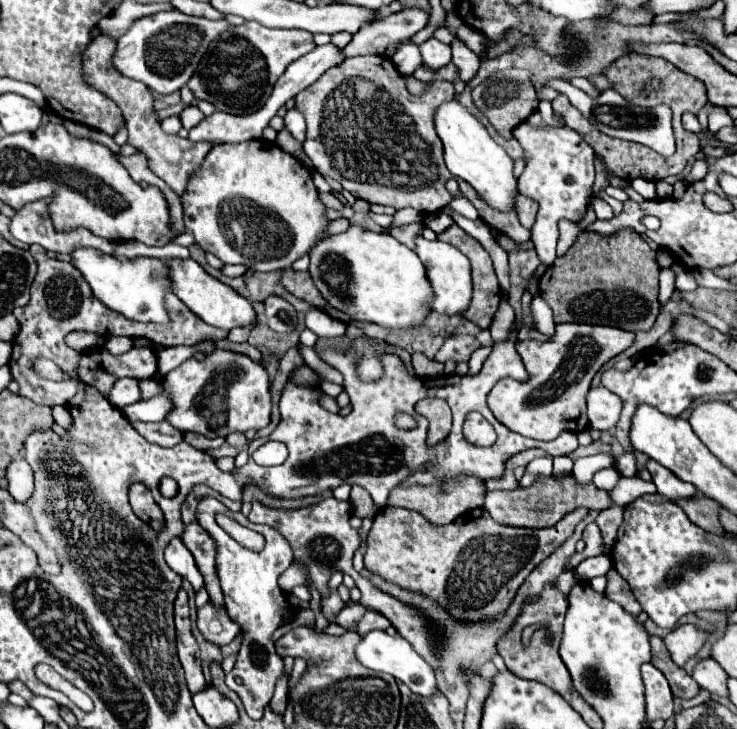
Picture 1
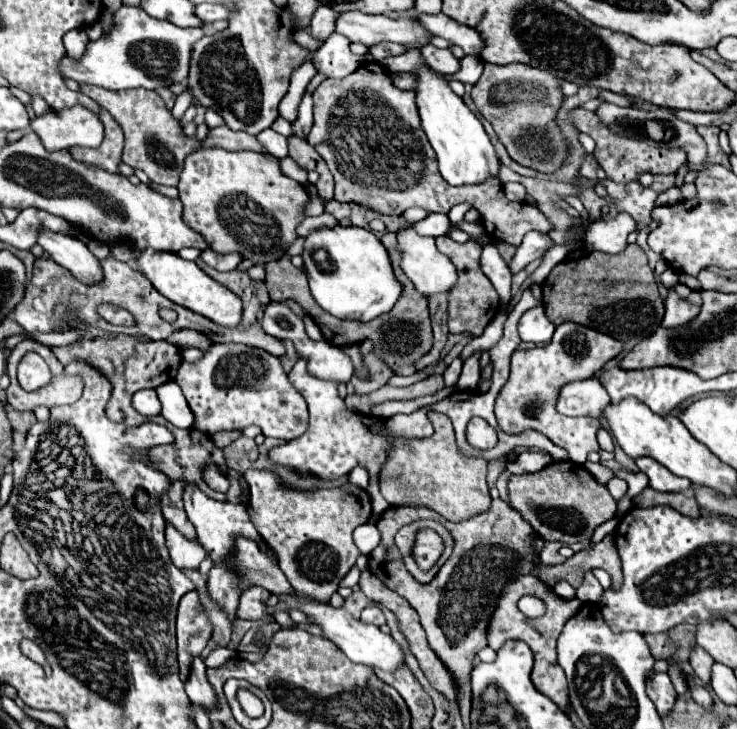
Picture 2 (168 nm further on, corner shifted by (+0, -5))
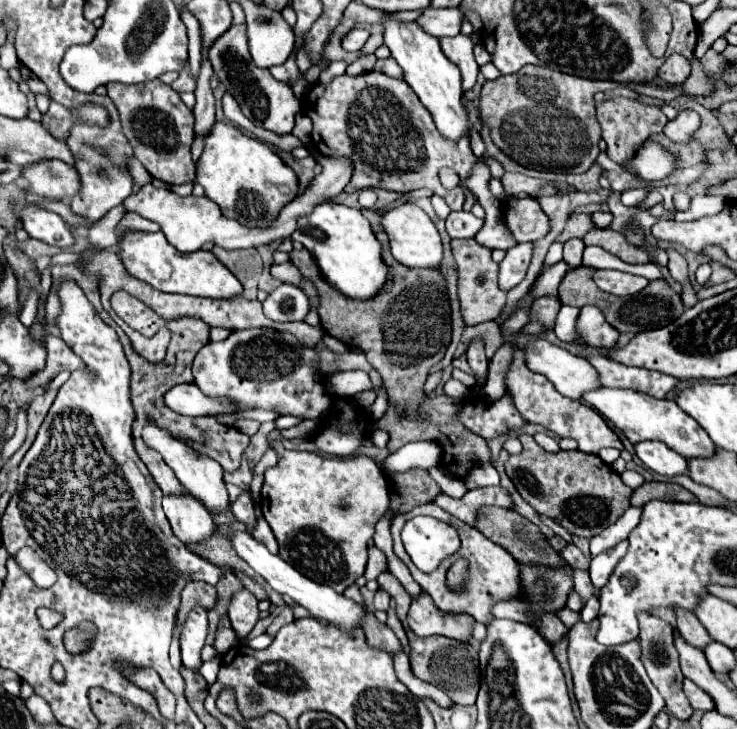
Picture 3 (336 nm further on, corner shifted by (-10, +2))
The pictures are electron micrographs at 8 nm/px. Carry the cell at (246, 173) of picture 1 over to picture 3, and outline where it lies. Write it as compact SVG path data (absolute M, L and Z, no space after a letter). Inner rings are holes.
M214 123L212 133L206 137L204 151L196 163L196 183L204 187L204 195L214 201L222 215L238 221L244 227L270 227L278 213L298 195L298 177L266 143L250 137L230 123Z

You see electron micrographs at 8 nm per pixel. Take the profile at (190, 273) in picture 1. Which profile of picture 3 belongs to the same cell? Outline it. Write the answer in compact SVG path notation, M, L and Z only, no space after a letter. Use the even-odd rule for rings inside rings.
M160 231L126 233L120 241L120 257L130 275L134 275L140 281L146 281L148 285L164 293L184 293L210 299L234 299L242 295L240 281L210 251L180 253L166 241L166 237Z

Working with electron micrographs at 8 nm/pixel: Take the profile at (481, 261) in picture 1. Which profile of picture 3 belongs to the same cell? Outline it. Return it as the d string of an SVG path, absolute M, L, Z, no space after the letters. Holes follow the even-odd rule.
M452 239L450 247L458 265L458 299L464 323L478 325L484 321L494 321L506 305L506 291L498 285L498 265L492 261L490 249L480 247L474 239Z

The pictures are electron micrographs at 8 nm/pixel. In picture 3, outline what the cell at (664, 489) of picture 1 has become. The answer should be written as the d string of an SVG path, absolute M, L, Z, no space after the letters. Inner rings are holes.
M642 441L642 443L636 443L634 447L636 447L636 455L640 457L640 461L660 475L676 477L688 471L688 461L676 455L672 449L668 449L660 441Z

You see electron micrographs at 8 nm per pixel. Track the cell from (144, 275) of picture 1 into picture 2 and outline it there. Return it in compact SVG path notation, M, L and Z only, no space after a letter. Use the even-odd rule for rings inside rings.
M40 230L38 232L38 244L44 248L44 252L50 254L54 262L64 266L84 284L94 284L102 280L102 268L98 258L92 256L92 252L86 248L84 242L78 238L66 238L66 234L54 234L52 230Z

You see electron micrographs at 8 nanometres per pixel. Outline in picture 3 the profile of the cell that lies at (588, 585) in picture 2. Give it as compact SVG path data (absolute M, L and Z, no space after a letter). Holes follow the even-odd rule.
M630 507L614 525L610 525L602 535L594 537L594 539L590 541L590 555L596 557L596 555L612 549L612 547L618 545L620 541L624 541L624 539L630 535L630 531L638 525L640 513L642 513L642 509Z

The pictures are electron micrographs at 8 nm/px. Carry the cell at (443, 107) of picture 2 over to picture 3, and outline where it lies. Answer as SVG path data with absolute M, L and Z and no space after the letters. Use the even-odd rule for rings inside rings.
M388 17L384 21L384 43L388 45L392 57L398 61L398 65L404 69L404 81L414 89L422 105L432 113L432 119L436 123L436 129L440 135L452 143L458 143L460 137L470 139L470 149L476 157L482 157L486 153L486 145L482 139L482 133L474 129L468 109L464 107L462 97L462 75L460 69L446 59L446 55L440 49L440 43L436 37L420 31L416 23L400 23Z

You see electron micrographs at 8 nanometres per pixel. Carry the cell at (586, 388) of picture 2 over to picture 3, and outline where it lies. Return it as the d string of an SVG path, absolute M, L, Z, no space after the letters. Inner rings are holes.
M534 341L526 347L526 363L532 371L536 373L542 373L546 375L552 385L556 387L556 391L572 401L582 401L582 395L588 393L588 391L596 391L596 389L602 389L602 383L600 383L600 377L598 377L598 371L588 363L586 357L580 357L580 355L572 355L568 353L566 349L558 347L558 345L552 345L548 341Z

